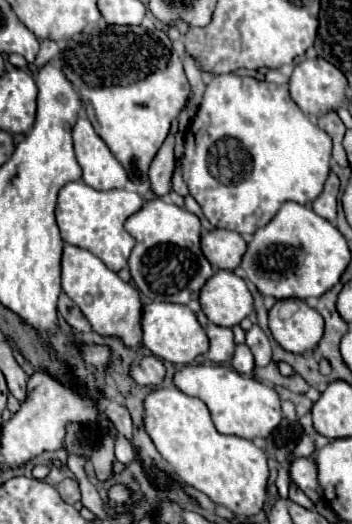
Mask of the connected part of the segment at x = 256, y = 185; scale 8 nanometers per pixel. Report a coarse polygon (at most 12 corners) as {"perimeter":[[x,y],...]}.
{"perimeter":[[209,80],[183,178],[211,226],[251,236],[309,206],[329,134],[287,86]]}

